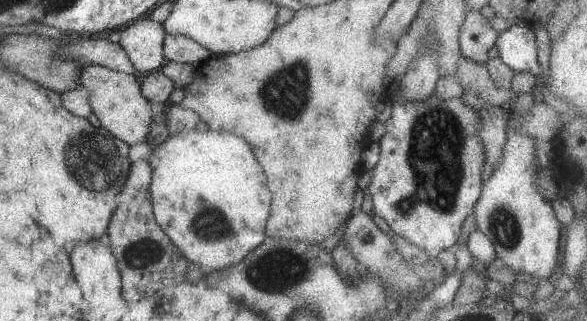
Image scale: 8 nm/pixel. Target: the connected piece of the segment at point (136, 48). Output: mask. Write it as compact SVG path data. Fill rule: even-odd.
M151 19L138 20L129 25L128 28L123 28L119 43L127 52L128 58L138 72L138 77L142 77L146 73L156 70L158 67L162 68L163 63L166 62L163 49L163 42L166 37L167 34L164 27Z

